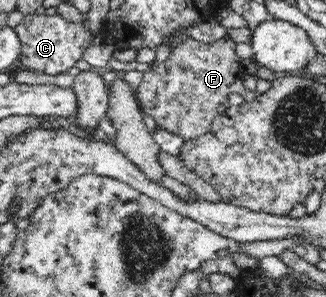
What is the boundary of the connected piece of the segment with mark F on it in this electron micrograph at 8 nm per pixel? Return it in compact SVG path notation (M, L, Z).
M224 37L208 45L190 38L171 50L170 57L153 70L143 72L136 98L142 113L180 137L196 139L208 133L212 123L230 107L228 96L242 87L246 64L235 51L237 44Z

